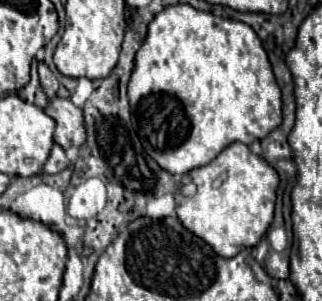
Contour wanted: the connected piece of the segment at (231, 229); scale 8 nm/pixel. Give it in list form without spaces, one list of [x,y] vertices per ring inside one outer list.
[[[231,143],[223,149],[211,163],[197,167],[189,173],[191,181],[197,185],[197,193],[187,199],[177,199],[177,219],[189,229],[193,235],[201,237],[219,257],[235,257],[239,251],[255,247],[259,239],[265,235],[267,227],[273,221],[275,209],[275,191],[279,185],[279,177],[271,165],[267,165],[259,155],[253,155],[247,145]]]

